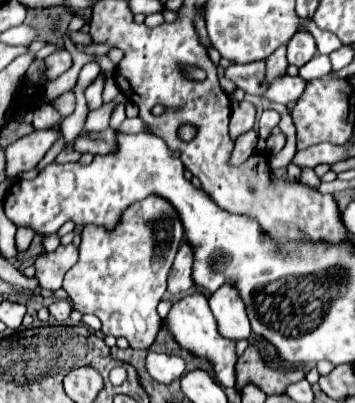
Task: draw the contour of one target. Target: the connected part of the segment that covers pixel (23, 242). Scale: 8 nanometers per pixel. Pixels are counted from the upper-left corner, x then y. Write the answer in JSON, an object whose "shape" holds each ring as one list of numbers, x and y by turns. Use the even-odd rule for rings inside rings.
{"shape":[[18,228,18,232,16,232,16,248,18,248,18,252,28,250,32,238,34,238,34,232,28,232,28,228]]}

